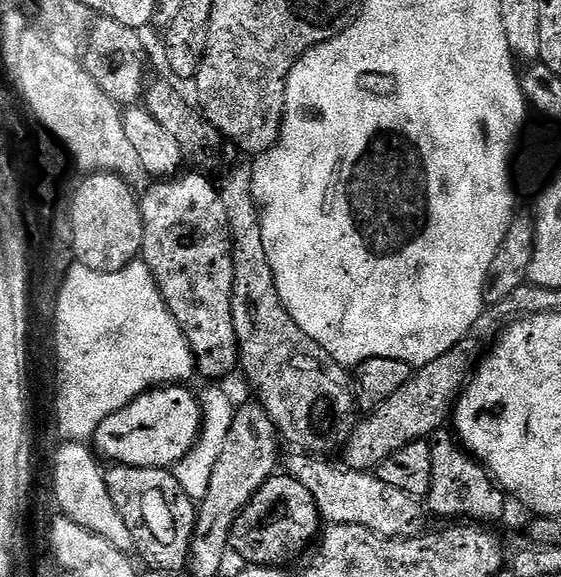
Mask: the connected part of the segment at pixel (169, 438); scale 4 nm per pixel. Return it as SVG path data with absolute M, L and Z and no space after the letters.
M190 387L157 388L117 410L117 414L109 414L109 418L97 426L93 437L98 455L108 456L111 462L124 468L174 469L179 460L189 454L201 431L201 404L187 388Z

